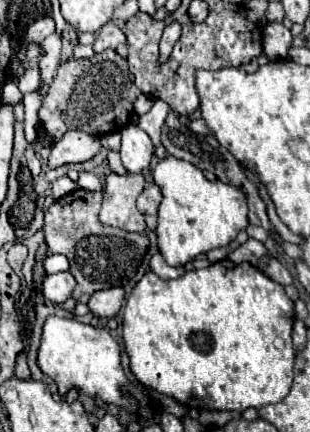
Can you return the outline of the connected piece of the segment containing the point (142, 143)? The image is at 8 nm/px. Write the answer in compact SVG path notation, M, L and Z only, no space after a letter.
M133 125L121 129L121 161L129 173L141 173L149 167L153 157L153 143L149 135Z

